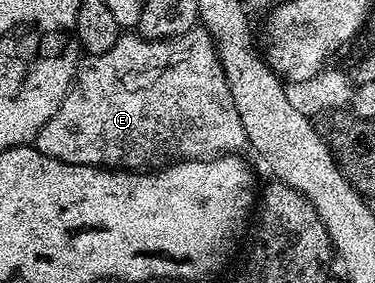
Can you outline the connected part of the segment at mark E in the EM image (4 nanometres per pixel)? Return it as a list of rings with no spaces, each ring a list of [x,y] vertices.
[[[197,25],[184,35],[177,35],[174,39],[141,39],[139,34],[121,34],[119,41],[101,55],[88,55],[79,60],[76,68],[76,77],[72,81],[72,88],[66,93],[58,113],[42,125],[42,129],[35,137],[34,145],[46,157],[54,157],[63,163],[86,165],[87,167],[106,167],[109,169],[123,169],[125,171],[139,171],[141,169],[159,169],[168,166],[170,160],[183,161],[186,159],[202,159],[240,153],[248,147],[248,138],[242,129],[242,121],[238,113],[232,109],[232,98],[228,89],[228,80],[224,78],[224,70],[220,64],[220,57],[216,54],[216,45],[209,38],[203,26]]]

